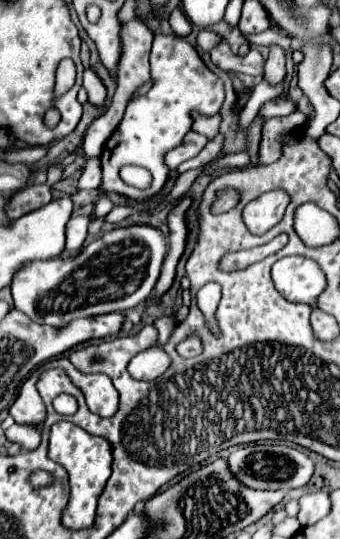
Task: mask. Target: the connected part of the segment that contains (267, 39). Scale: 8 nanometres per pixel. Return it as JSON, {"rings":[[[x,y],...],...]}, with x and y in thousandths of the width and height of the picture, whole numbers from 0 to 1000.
{"rings":[[[788,54],[753,65],[718,65],[729,78],[741,83],[768,83],[791,87],[794,83],[821,83],[838,95],[847,95],[856,83],[856,72],[815,58]]]}

